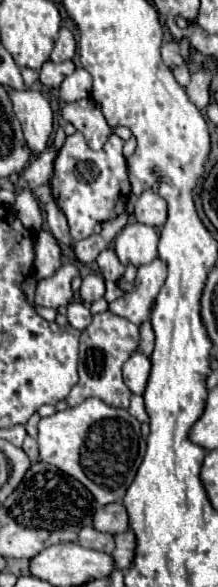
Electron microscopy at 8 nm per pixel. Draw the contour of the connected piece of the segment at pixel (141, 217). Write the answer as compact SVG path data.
M143 192L137 198L133 216L141 224L147 224L147 226L153 226L153 228L161 228L163 222L167 220L167 204L163 202L163 198L159 198L159 194Z

